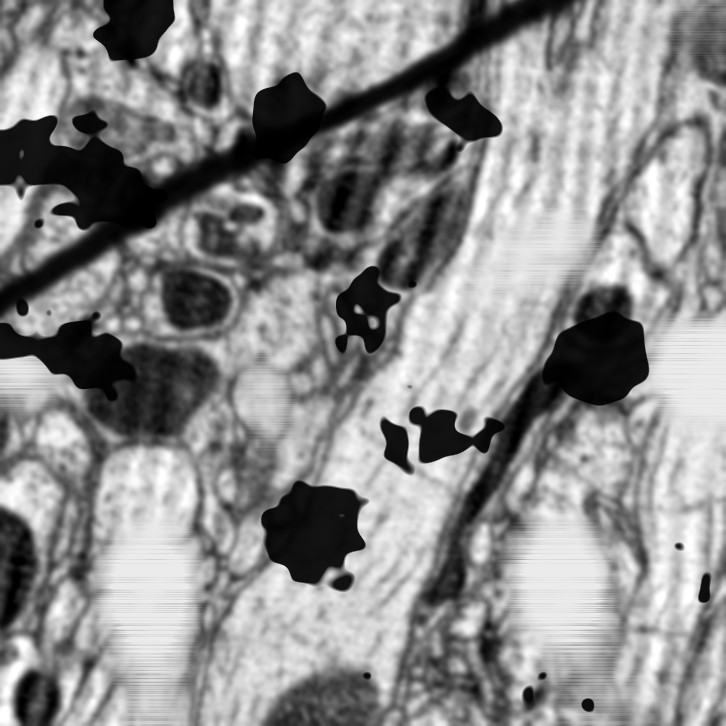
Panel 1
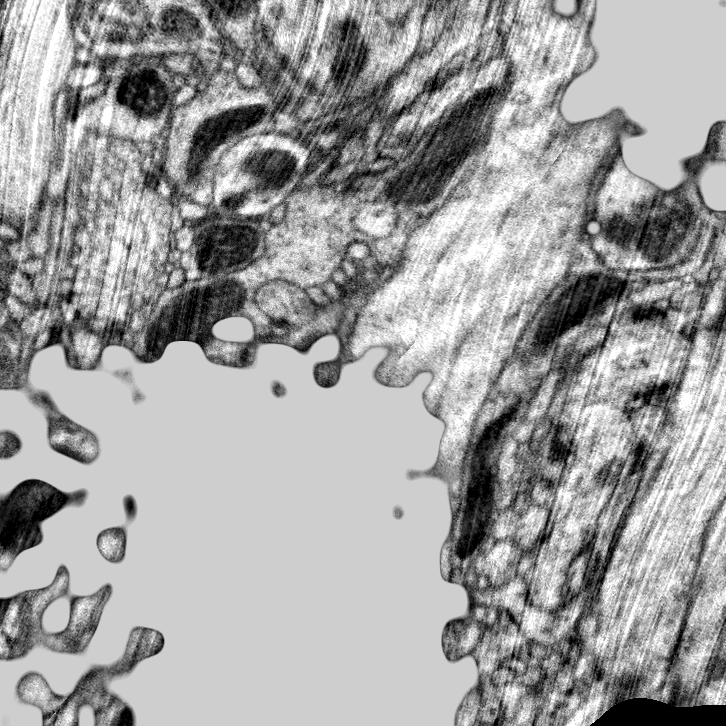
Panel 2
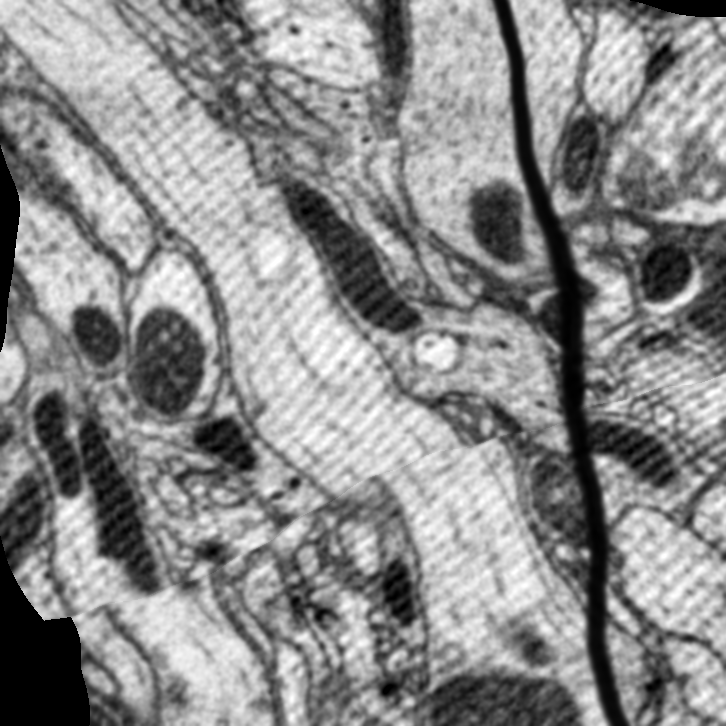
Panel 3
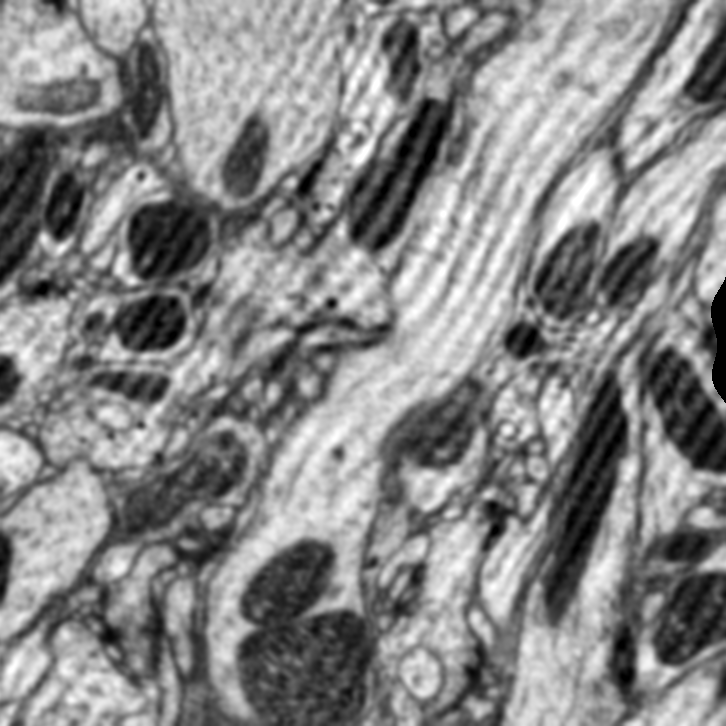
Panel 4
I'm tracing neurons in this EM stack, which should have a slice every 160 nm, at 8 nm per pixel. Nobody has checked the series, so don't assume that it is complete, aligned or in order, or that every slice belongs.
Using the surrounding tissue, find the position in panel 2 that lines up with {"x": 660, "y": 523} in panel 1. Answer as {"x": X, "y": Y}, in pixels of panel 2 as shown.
{"x": 707, "y": 406}

